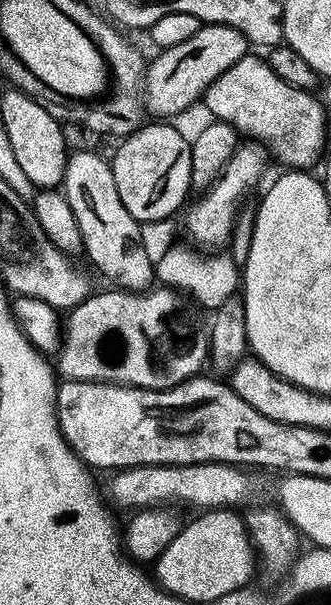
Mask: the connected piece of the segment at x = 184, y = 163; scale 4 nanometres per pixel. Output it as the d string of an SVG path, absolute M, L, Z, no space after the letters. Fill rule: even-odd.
M171 123L155 124L159 125L144 124L135 133L122 138L115 157L110 158L117 195L121 195L125 211L140 223L174 218L174 213L184 208L187 192L193 186L191 141L183 138Z

